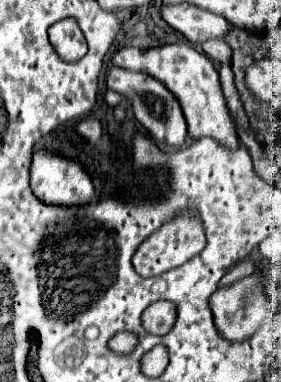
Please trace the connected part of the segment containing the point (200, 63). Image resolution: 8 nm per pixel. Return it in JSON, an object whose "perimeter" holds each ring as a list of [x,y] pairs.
{"perimeter":[[[173,43],[173,45],[149,49],[145,53],[137,47],[123,47],[121,51],[117,51],[113,55],[113,65],[121,67],[121,69],[129,69],[129,71],[145,71],[145,73],[153,75],[155,79],[159,79],[179,99],[187,125],[189,125],[189,135],[193,139],[213,137],[227,147],[239,147],[235,123],[227,111],[225,97],[221,93],[219,73],[213,67],[213,63],[209,61],[209,57],[205,57],[191,45]]]}

